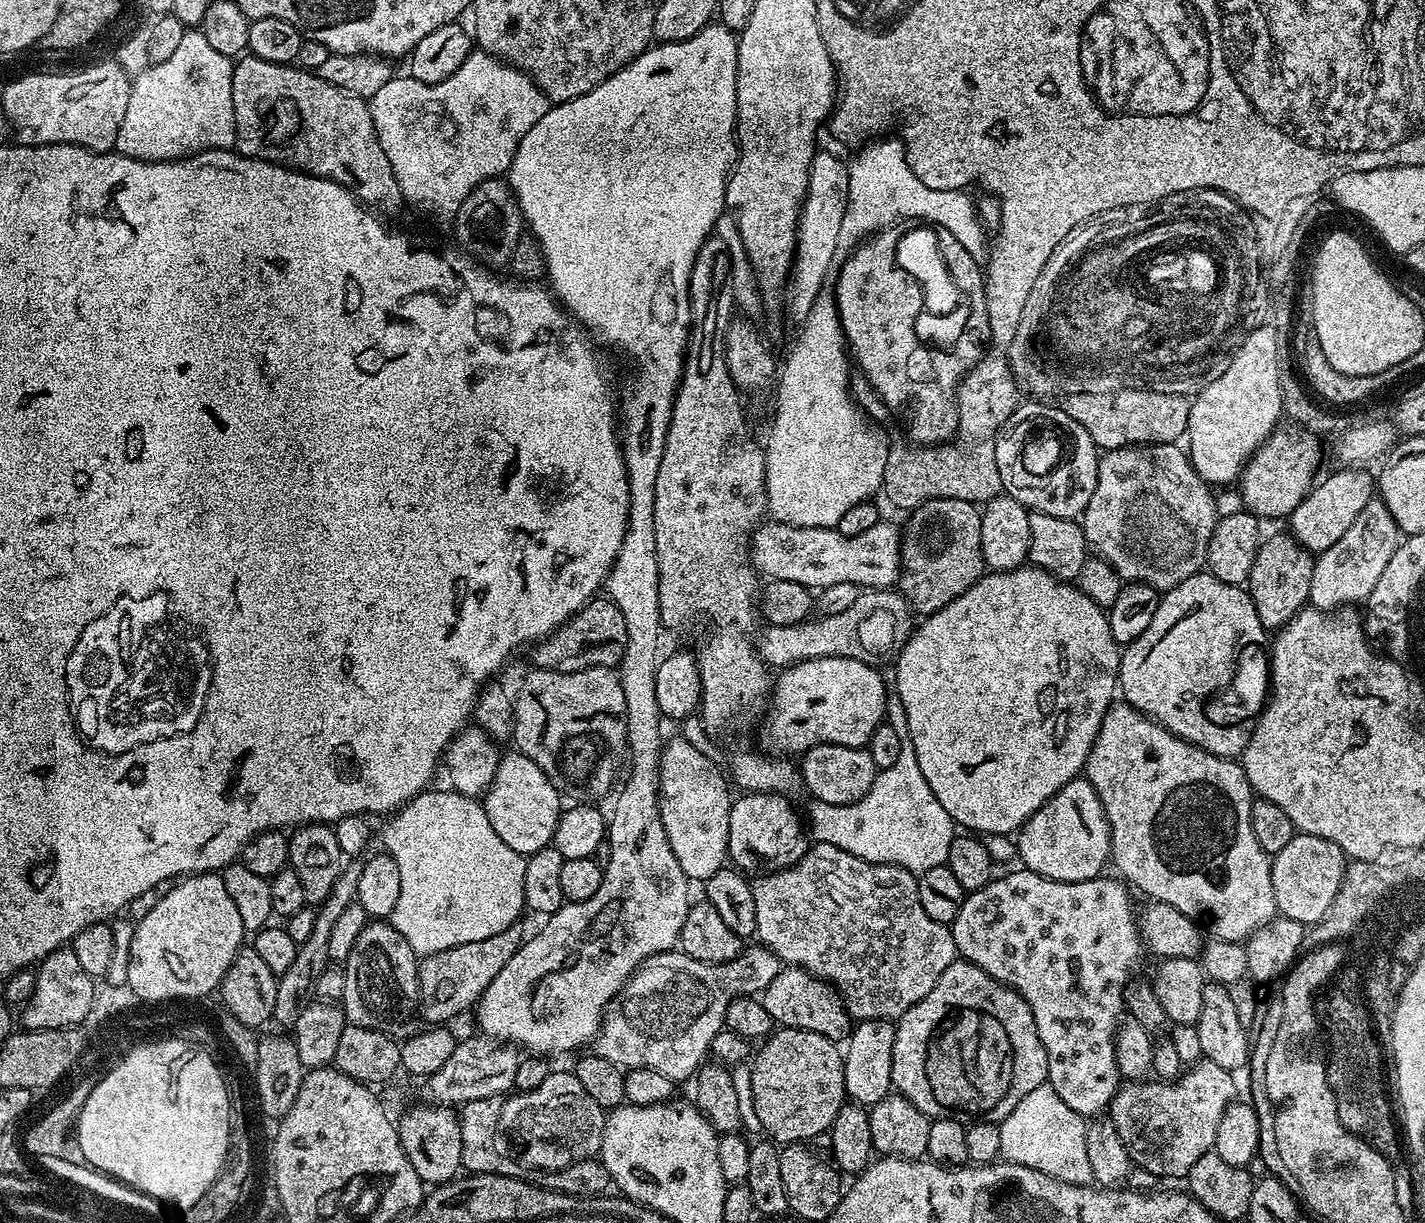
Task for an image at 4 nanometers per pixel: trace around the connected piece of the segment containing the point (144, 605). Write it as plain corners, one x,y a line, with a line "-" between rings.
162,592
150,594
150,598
122,598
104,620
84,632
84,640
72,656
70,674
64,676
64,712
68,712
72,736
84,752
104,756
104,760
120,760
128,752
140,752
140,748
152,748
152,744
164,744
164,740
184,740
204,724
208,700
212,700
212,688
216,688
212,657
199,635
179,636
168,625
168,604
170,608
169,597

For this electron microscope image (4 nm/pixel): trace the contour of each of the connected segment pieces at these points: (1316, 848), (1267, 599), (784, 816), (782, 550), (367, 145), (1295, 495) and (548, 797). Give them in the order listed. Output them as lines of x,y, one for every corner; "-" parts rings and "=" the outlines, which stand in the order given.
1297,831
1295,836
1271,857
1270,882
1274,888
1274,902
1277,913
1285,920
1300,923
1314,920
1328,907
1332,893
1339,883
1340,865
1344,851
1326,838
1318,838
1309,832
=
1287,531
1280,532
1263,541
1254,558
1254,566
1250,566
1250,574
1246,587
1254,606
1258,610
1258,618
1265,630
1279,630
1294,618
1308,603
1310,594
1310,578
1314,563
1313,553
1301,548
=
740,794
740,797
737,795
731,801
727,859
737,869
753,874
752,872
759,873
761,871
761,869
759,870
760,864
765,864
765,869
768,870
789,868
806,855
810,847
810,836
806,831
805,821
803,819
800,821
796,817
795,810
787,804
788,802
787,799
775,794
=
882,518
870,530
854,536
843,536
836,528
799,528
775,522
761,523
750,537
750,563
761,577
768,580
798,582
810,590
823,590
838,586
838,582
857,584
861,590
891,589
900,579
901,529
=
251,54
241,55
233,63
232,101
234,102
234,126
236,127
235,151
239,152
240,155
249,156
255,160
268,160
272,164
283,164
289,168
308,172
312,176
321,176
327,180
338,182
343,188
351,190
361,204
380,214
396,212
399,210
400,204
403,205
405,203
402,190
398,186
398,178
394,178
394,170
390,166
390,158
386,158
386,150
382,150
382,146
378,142
378,134
374,130
374,118
372,117
369,101
358,98
346,90
338,90
338,86
330,86
330,82
326,82
321,76
317,76
315,71
305,70
291,64
271,64
=
1277,430
1265,438
1240,473
1238,489
1244,499
1243,507
1265,521
1276,520
1279,516
1291,517
1298,502
1302,502
1317,479
1316,467
1320,464
1321,441
1309,431
1294,431
=
512,750
509,756
508,753
501,755
494,782
484,793
482,803
498,838
502,838
510,850
527,858
551,845
562,811
560,796
561,789
550,782
538,762
526,758
519,750

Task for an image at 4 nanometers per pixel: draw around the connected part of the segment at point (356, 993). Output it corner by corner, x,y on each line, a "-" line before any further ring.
376,918
365,924
342,967
346,974
342,1007
348,1024
384,1032
393,1038
407,1037
417,1027
420,999
418,957
414,950
410,950
410,942
394,930
391,922

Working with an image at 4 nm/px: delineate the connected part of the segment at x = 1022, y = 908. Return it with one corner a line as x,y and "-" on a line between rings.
1021,867
1019,871
1008,872
1005,876
1000,877
997,875
980,889
974,889
965,895
962,910
958,910
958,914
950,926
954,946
963,959
986,970
986,974
990,974
990,978
994,978
1005,988
1015,990
1030,1006
1030,1010
1034,1014
1034,1026
1038,1030
1038,1038
1042,1038
1042,1046
1046,1050
1046,1062
1048,1063
1046,1083
1054,1090
1054,1094
1058,1094
1058,1098
1062,1098
1062,1102
1066,1102
1066,1106
1070,1106
1070,1110
1074,1110
1079,1116
1085,1118
1096,1118
1099,1117
1096,1116
1099,1112
1107,1113
1109,1111
1112,1100
1116,1096
1116,1090
1122,1083
1122,1077
1116,1065
1116,1030
1126,1012
1124,997
1130,984
1128,979
1131,978
1132,971
1139,966
1140,952
1142,953
1138,912
1137,909
1132,909
1133,893
1130,891
1129,885
1119,879
1116,881
1097,878
1071,884
1039,876
1026,867

